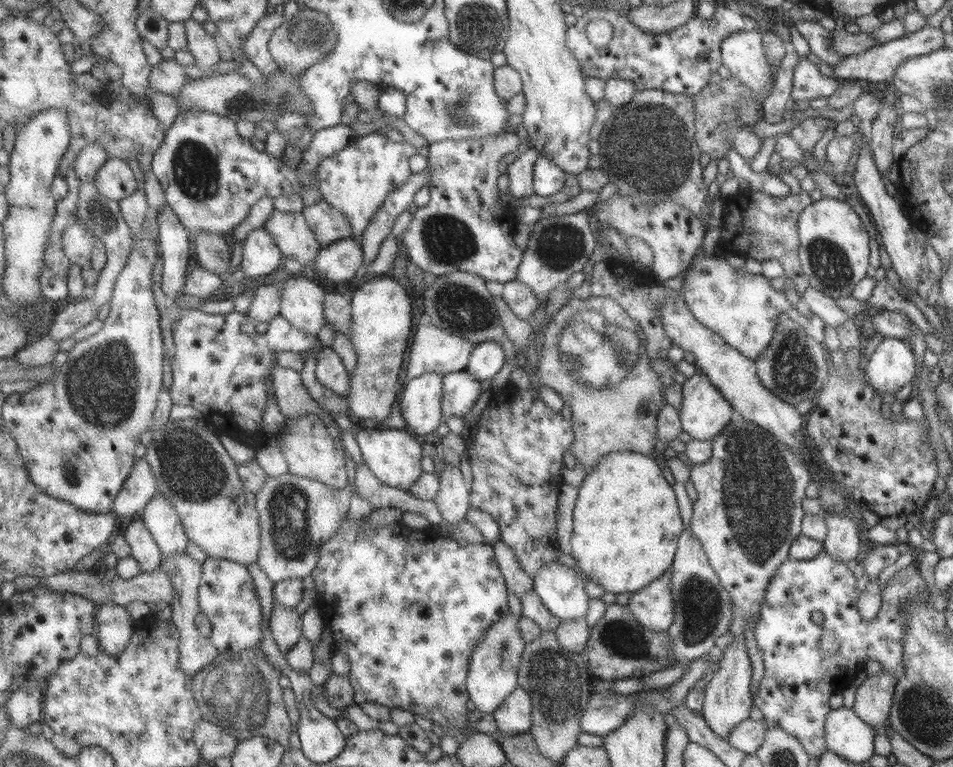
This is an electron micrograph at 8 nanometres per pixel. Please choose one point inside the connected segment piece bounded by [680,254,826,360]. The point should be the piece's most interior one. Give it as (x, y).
(743, 308)

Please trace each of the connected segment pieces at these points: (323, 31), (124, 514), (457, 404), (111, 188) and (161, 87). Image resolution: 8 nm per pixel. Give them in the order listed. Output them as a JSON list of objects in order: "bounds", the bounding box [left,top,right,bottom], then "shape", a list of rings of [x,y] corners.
[{"bounds":[271,8,340,75],"shape":[[[306,8],[300,10],[293,19],[286,19],[281,28],[274,33],[271,50],[282,71],[288,71],[295,75],[304,74],[310,67],[336,53],[340,37],[337,24],[329,14]]]},{"bounds":[113,459,159,518],"shape":[[[139,459],[133,474],[119,494],[113,512],[120,518],[142,518],[146,507],[159,493],[158,475],[154,474],[148,460]]]},{"bounds":[444,372,487,417],"shape":[[[452,372],[445,376],[444,414],[464,417],[472,414],[480,396],[487,389],[487,384],[479,381],[471,372]]]},{"bounds":[95,158,138,201],"shape":[[[111,158],[99,172],[95,180],[106,197],[122,201],[138,193],[138,178],[132,166],[123,158]]]},{"bounds":[151,60,192,97],"shape":[[[163,60],[155,66],[151,76],[151,90],[173,94],[175,97],[184,92],[184,87],[192,82],[188,76],[188,67],[178,60]]]}]

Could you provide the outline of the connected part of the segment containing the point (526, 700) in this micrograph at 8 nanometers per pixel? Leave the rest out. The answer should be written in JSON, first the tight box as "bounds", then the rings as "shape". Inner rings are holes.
{"bounds":[494,686,534,734],"shape":[[[522,686],[494,714],[499,732],[508,734],[530,733],[534,726],[534,695]]]}

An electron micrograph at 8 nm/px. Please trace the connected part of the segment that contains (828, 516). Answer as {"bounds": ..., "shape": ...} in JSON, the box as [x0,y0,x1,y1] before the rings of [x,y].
{"bounds":[823,511,860,563],"shape":[[[823,511],[828,528],[823,550],[834,560],[848,563],[856,559],[860,552],[858,524],[852,515],[841,516],[837,512]]]}

